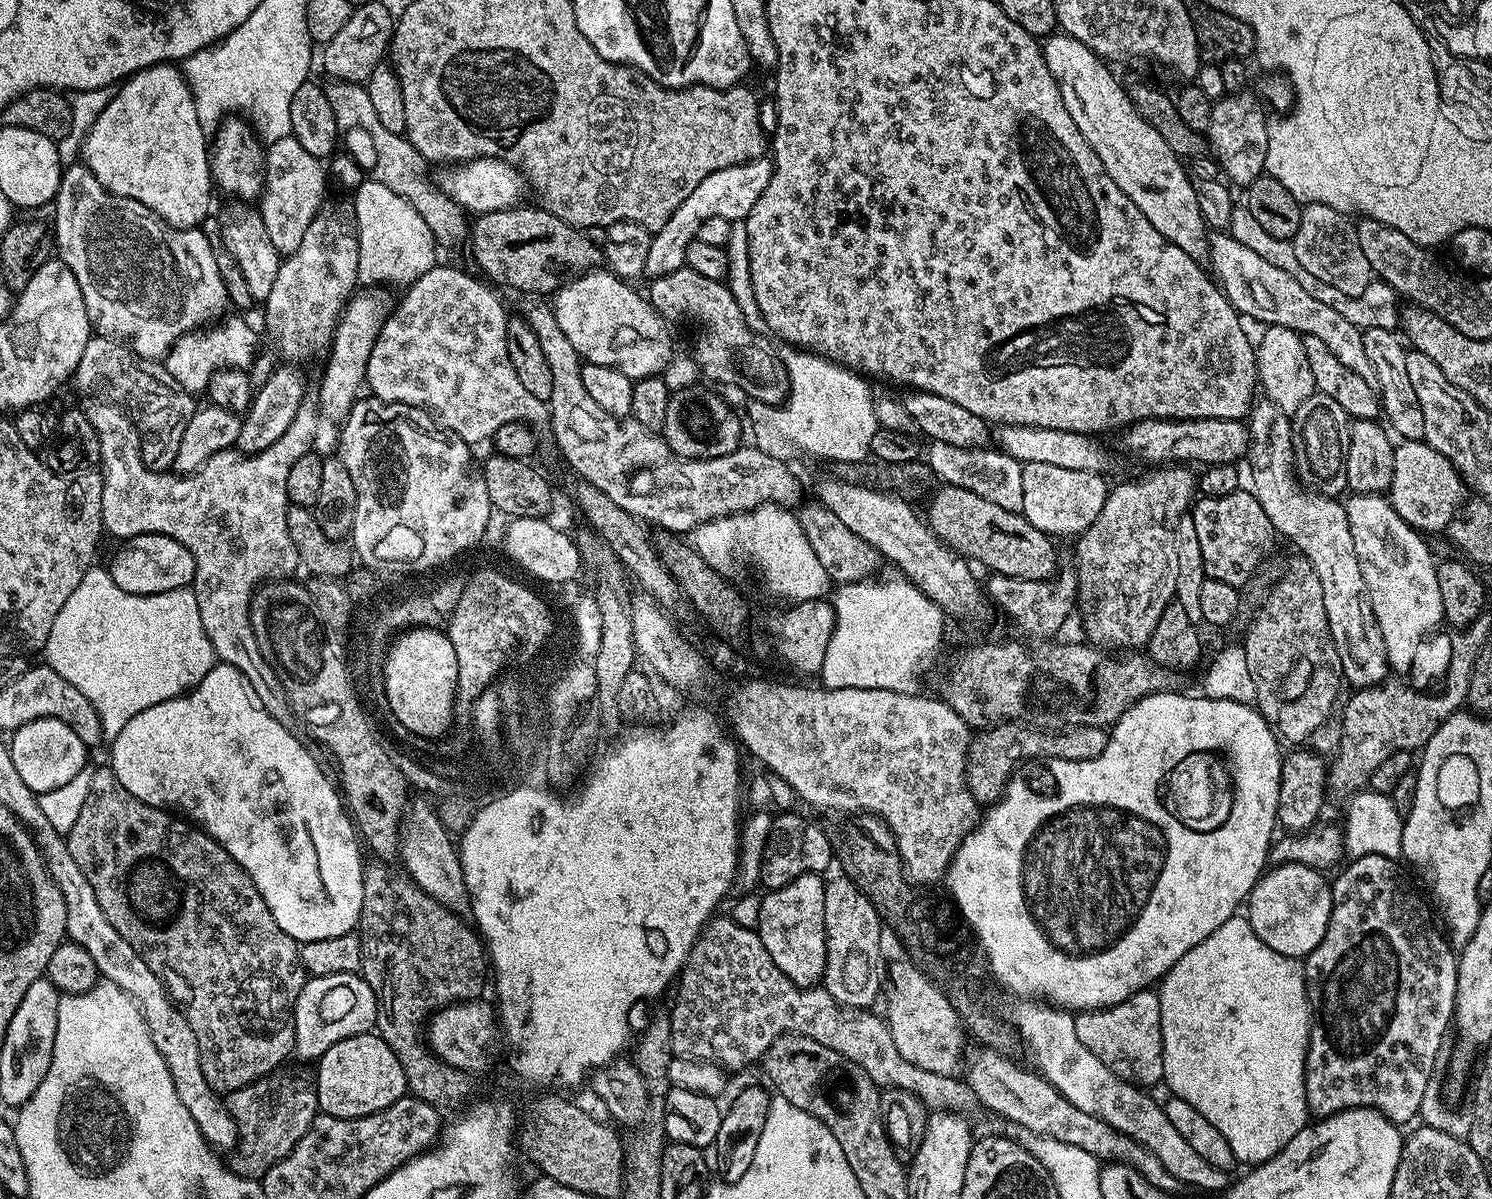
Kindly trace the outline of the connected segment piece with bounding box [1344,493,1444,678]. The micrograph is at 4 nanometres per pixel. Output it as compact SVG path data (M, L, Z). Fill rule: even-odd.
M1355 493L1348 497L1344 509L1350 522L1350 535L1354 538L1354 554L1358 554L1358 566L1362 566L1362 582L1372 619L1388 655L1389 669L1397 677L1408 678L1424 636L1434 631L1444 620L1442 597L1438 590L1437 561L1432 560L1432 552L1424 541L1427 539L1397 514L1391 499L1370 493Z

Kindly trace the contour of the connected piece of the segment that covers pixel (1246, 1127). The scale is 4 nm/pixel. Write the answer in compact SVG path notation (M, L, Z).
M1237 914L1231 916L1226 922L1222 922L1222 926L1218 926L1218 930L1210 934L1210 938L1202 938L1198 946L1186 950L1186 954L1182 954L1178 962L1174 962L1174 966L1164 975L1164 979L1159 981L1158 995L1162 1014L1162 1042L1164 1043L1163 1083L1168 1084L1169 1093L1190 1102L1190 1106L1194 1106L1194 1110L1198 1110L1198 1114L1202 1114L1202 1118L1206 1118L1206 1122L1210 1122L1210 1126L1214 1126L1214 1130L1218 1130L1218 1134L1226 1138L1229 1153L1233 1157L1236 1155L1242 1163L1248 1164L1244 1166L1264 1164L1270 1158L1274 1158L1284 1149L1286 1142L1294 1138L1294 1134L1307 1128L1310 1123L1304 1085L1304 1067L1308 1061L1308 1033L1312 1031L1312 1010L1308 1007L1303 963L1295 956L1283 956L1278 954L1278 950L1270 950L1270 946L1266 946L1266 942L1262 942L1262 938L1254 934L1254 926L1250 926L1247 915Z

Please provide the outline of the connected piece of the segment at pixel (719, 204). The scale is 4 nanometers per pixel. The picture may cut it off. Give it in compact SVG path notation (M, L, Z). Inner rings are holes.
M766 156L750 160L746 164L726 167L708 175L687 195L686 201L671 215L661 228L652 236L644 274L651 279L673 273L674 270L685 267L686 248L699 232L701 222L709 218L720 217L731 222L747 219L755 202L766 190L766 185L772 177L773 161Z

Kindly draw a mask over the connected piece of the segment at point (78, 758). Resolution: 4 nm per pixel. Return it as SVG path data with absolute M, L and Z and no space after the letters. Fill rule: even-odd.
M40 718L28 721L17 727L11 736L12 740L9 739L8 745L14 768L34 793L48 793L64 786L76 774L80 774L85 766L84 753L87 747L78 734L60 719Z

